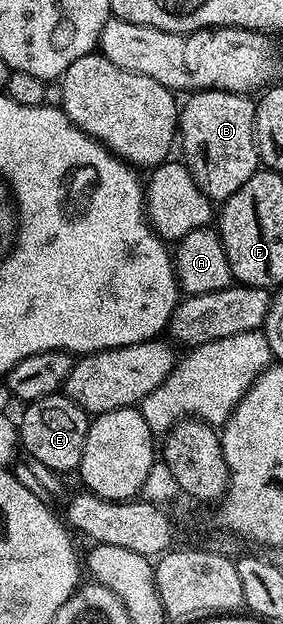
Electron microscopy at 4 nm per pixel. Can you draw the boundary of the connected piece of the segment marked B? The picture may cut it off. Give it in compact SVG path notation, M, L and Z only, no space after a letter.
M201 90L186 96L185 102L182 104L179 113L179 128L178 134L181 138L181 147L183 143L183 155L181 155L182 162L186 163L187 168L191 170L191 176L199 183L199 187L206 193L212 201L222 201L229 198L233 193L237 193L237 189L241 189L241 185L245 185L245 181L249 181L249 177L253 177L256 171L260 170L261 164L259 161L259 150L255 144L255 104L254 98L248 97L246 94L235 94L227 91L216 90Z

